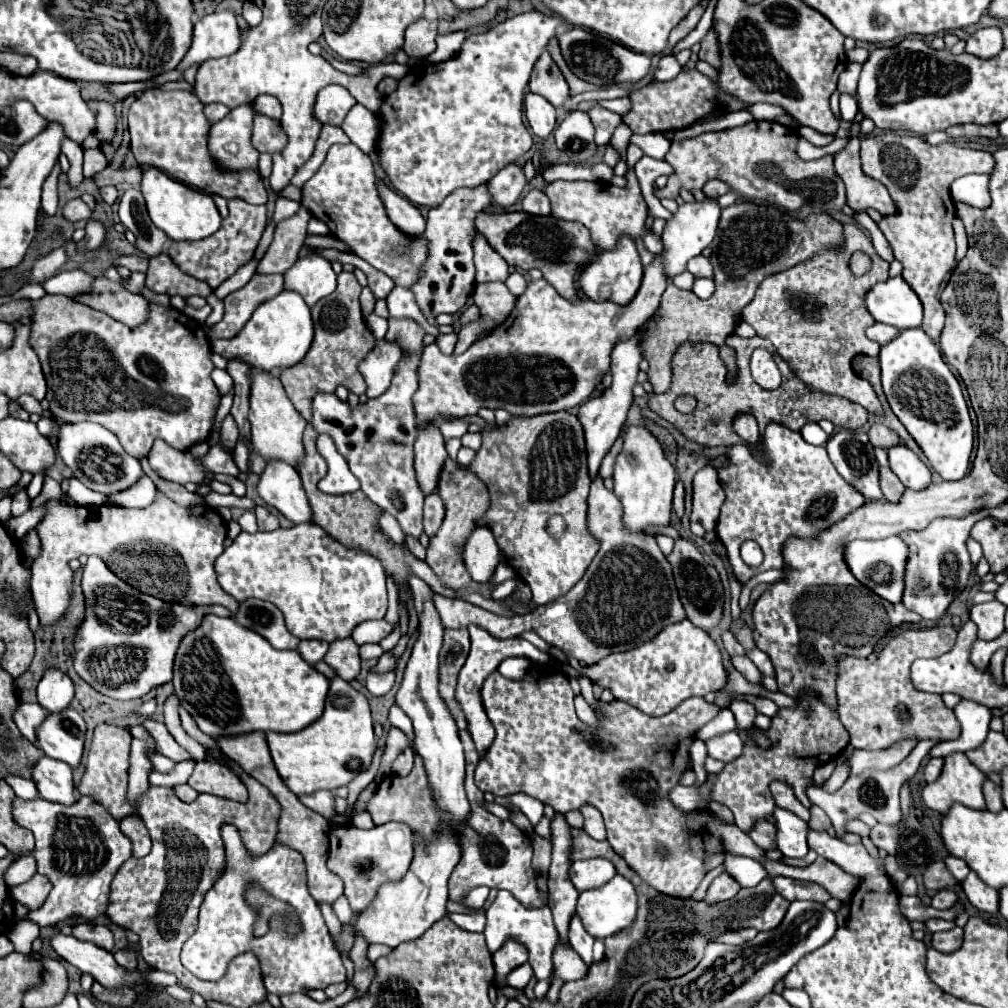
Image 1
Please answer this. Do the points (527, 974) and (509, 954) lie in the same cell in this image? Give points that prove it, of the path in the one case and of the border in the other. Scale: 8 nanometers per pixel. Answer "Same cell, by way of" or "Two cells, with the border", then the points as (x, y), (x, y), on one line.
Two cells, with the border (508, 986), (507, 976), (513, 970), (516, 970), (519, 966), (521, 966), (521, 964), (528, 963)

